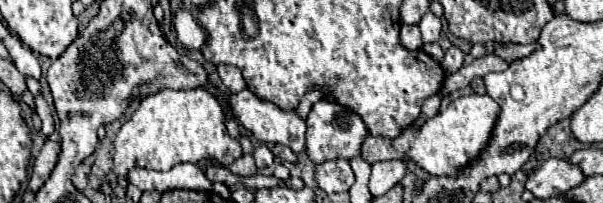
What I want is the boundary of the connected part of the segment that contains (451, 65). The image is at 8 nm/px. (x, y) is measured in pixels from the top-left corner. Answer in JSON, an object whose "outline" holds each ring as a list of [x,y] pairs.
{"outline":[[[449,47],[445,51],[445,59],[441,61],[441,67],[445,69],[447,75],[453,75],[453,73],[457,73],[463,67],[463,57],[465,57],[465,53],[461,49]]]}

